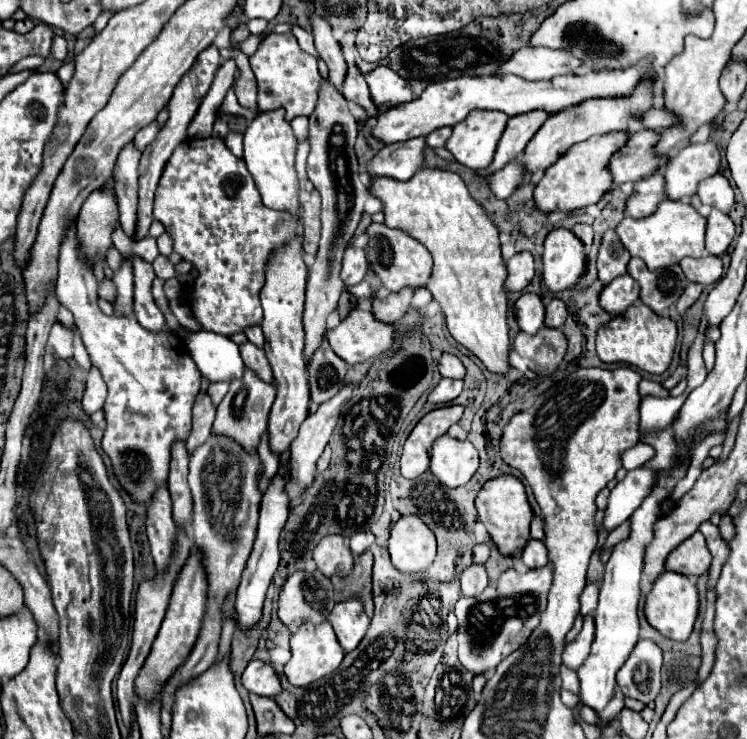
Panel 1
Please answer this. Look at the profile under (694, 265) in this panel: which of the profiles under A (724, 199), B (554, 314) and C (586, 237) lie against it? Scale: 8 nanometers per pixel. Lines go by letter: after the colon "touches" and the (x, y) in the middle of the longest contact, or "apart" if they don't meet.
A: apart
B: apart
C: apart

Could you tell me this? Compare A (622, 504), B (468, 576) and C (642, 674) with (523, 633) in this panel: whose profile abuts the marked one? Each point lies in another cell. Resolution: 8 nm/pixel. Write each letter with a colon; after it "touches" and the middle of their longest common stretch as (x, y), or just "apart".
A: apart
B: touches (478, 594)
C: apart

